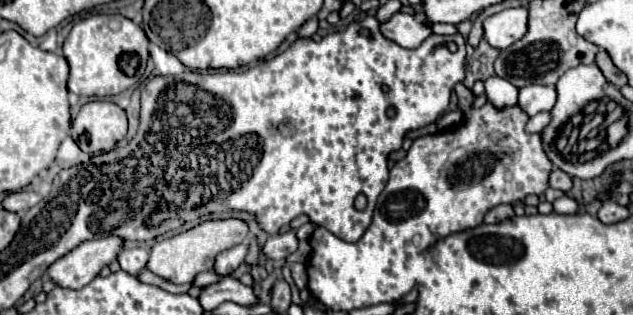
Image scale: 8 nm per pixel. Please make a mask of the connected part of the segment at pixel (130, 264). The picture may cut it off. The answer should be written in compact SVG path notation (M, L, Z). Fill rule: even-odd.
M134 247L134 249L122 249L118 255L118 263L122 267L122 271L138 277L140 271L146 269L148 263L148 251L142 247Z

